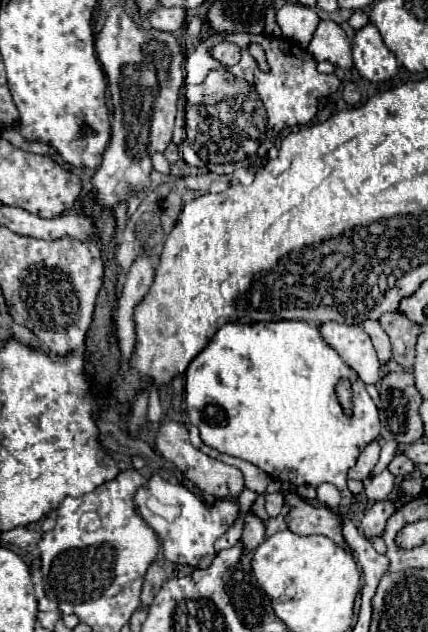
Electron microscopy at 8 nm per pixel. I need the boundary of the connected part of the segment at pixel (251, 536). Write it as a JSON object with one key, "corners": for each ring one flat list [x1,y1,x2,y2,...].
{"corners":[[252,513,246,515,246,525,244,525,244,533,242,533,242,541,246,545,246,551,252,551,256,549,262,541,264,541,264,535,266,529,262,525,262,521,258,517,254,517]]}

